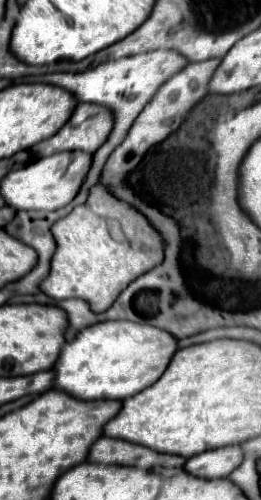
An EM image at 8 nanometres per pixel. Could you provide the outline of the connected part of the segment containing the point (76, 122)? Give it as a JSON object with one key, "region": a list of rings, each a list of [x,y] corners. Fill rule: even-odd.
{"region":[[[80,103],[70,121],[50,139],[32,147],[36,157],[46,157],[60,151],[88,151],[94,153],[106,143],[114,127],[114,113],[104,105]]]}

